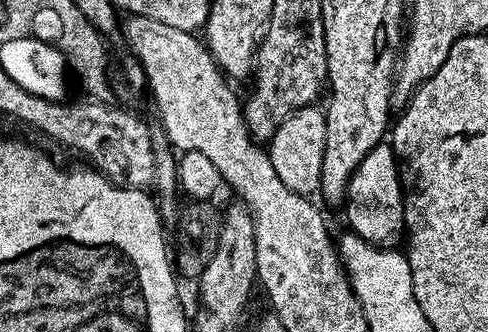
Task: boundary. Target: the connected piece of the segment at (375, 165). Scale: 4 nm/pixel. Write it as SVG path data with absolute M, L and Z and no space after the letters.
M384 142L375 147L357 166L353 178L347 187L347 220L351 223L350 231L368 240L377 248L394 249L395 244L404 239L403 223L403 181L399 174L399 162L391 150L390 143Z

